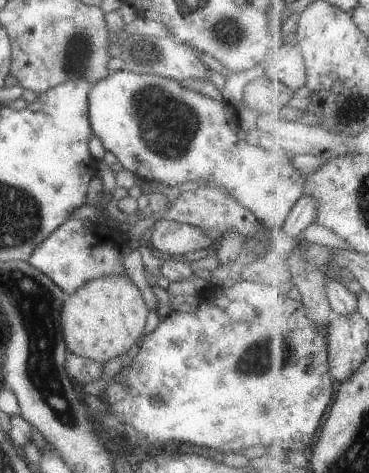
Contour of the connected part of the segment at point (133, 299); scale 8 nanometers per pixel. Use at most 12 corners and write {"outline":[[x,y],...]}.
{"outline":[[125,274],[88,280],[58,317],[66,352],[101,364],[151,324]]}

